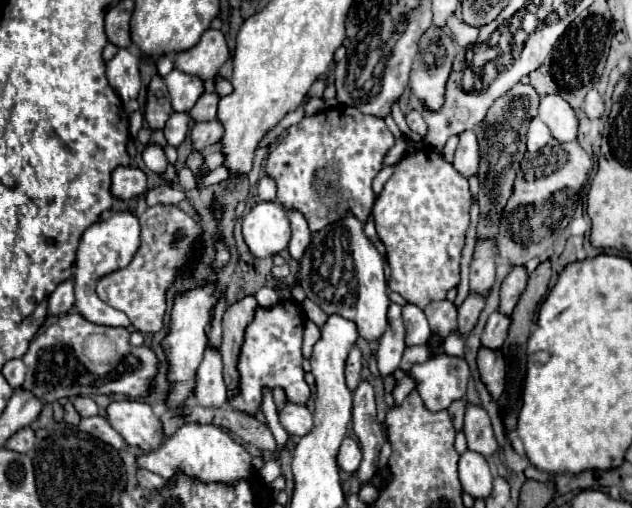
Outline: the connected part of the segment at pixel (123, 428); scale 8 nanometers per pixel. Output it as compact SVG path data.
M115 401L107 409L111 427L133 447L145 453L157 451L163 443L163 423L145 401Z

